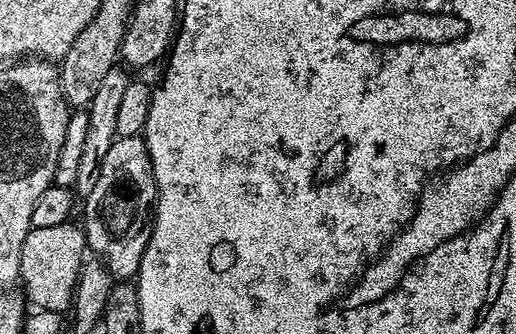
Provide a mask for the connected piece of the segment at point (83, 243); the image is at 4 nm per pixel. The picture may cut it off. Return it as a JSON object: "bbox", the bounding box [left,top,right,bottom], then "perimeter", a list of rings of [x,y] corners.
{"bbox":[19,222,88,314],"perimeter":[[[69,222],[58,226],[42,226],[29,230],[26,234],[26,242],[22,242],[22,266],[20,267],[19,283],[24,284],[23,295],[33,309],[50,310],[61,314],[67,313],[71,309],[72,295],[76,292],[76,283],[80,277],[80,269],[84,266],[87,248],[88,238],[84,235],[83,227],[79,223]]]}

